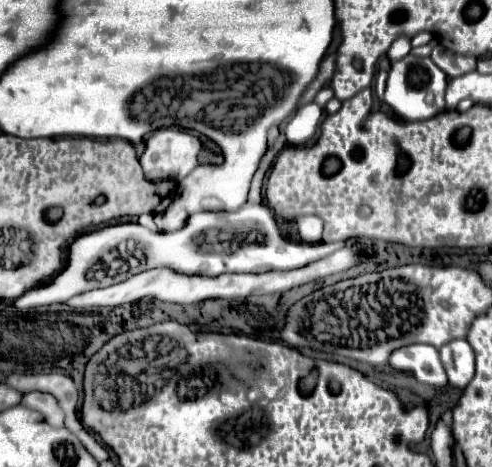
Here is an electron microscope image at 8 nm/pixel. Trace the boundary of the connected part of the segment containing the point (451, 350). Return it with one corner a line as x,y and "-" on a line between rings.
455,339
451,343
445,343
441,349
441,361
447,371
449,383
455,387
467,387
467,383
475,375
475,357
465,339

